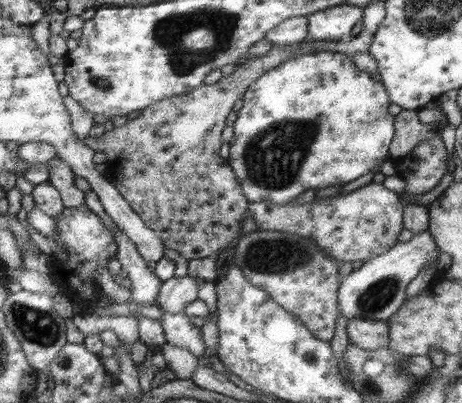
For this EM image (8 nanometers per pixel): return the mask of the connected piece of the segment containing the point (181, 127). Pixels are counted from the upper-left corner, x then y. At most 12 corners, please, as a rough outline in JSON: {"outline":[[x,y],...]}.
{"outline":[[306,52],[231,75],[79,139],[166,248],[214,257],[249,201],[218,155],[234,101]]}

